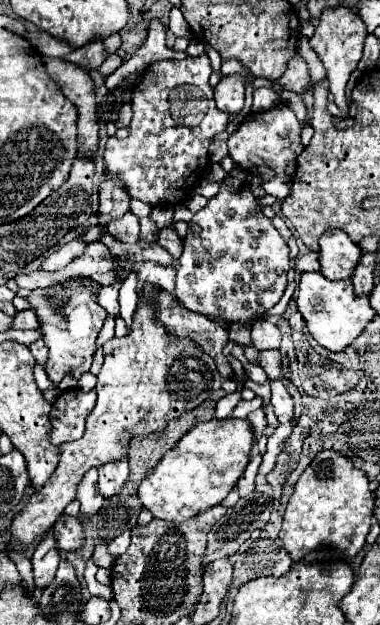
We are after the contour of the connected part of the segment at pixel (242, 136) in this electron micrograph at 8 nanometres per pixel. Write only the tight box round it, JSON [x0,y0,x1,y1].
[229,103,305,181]

